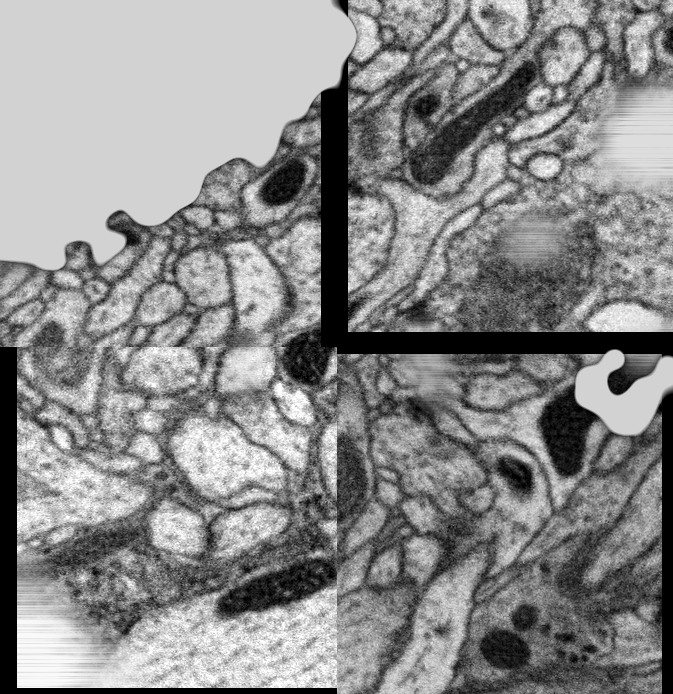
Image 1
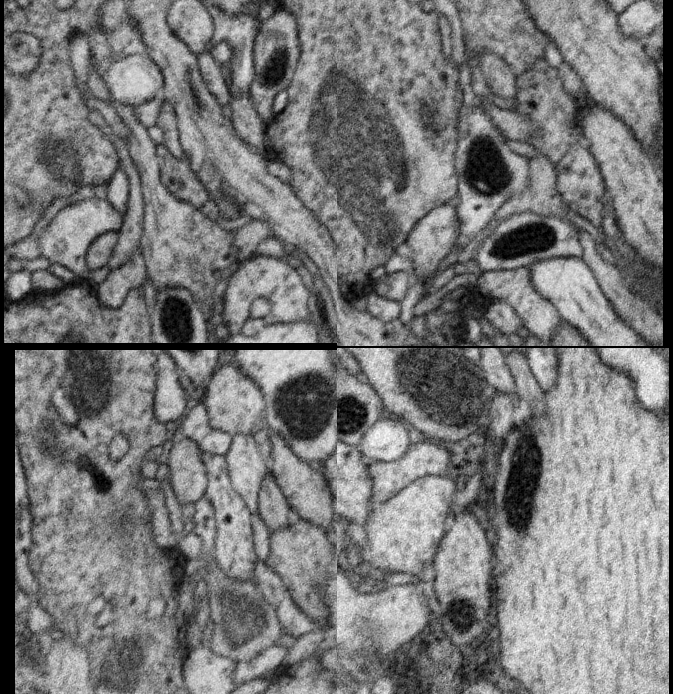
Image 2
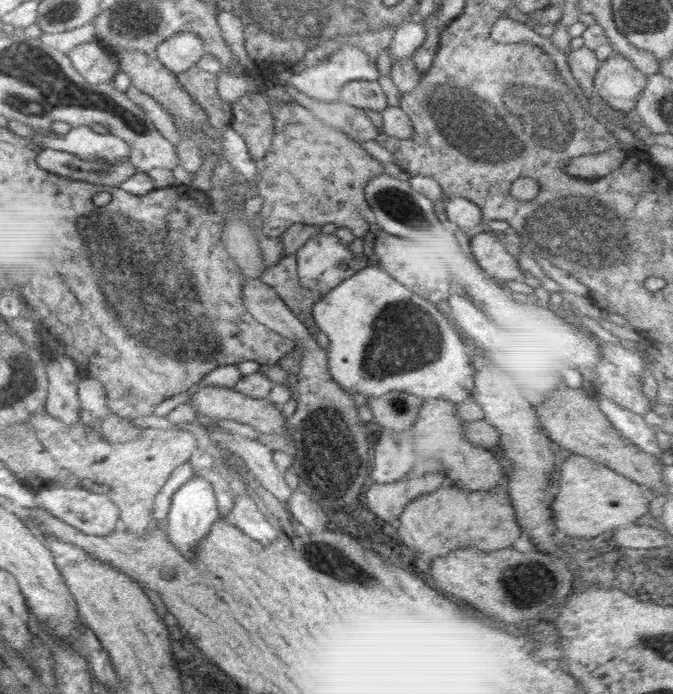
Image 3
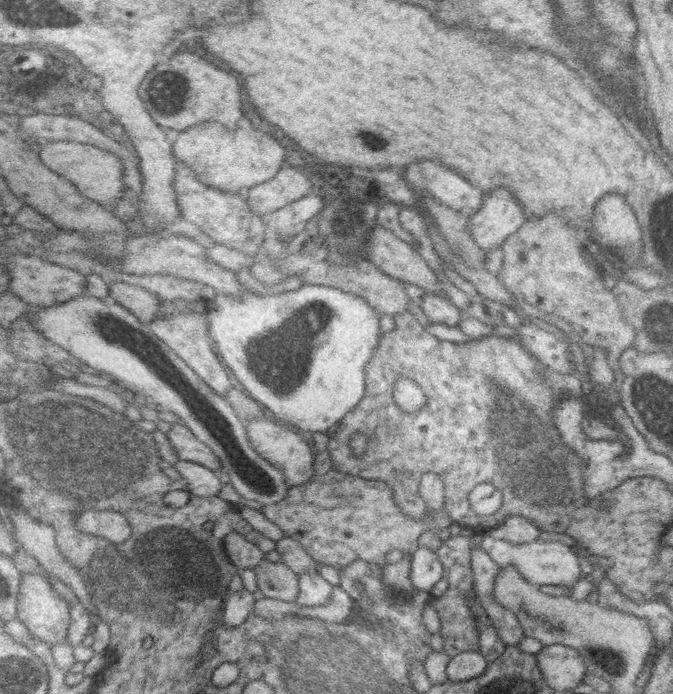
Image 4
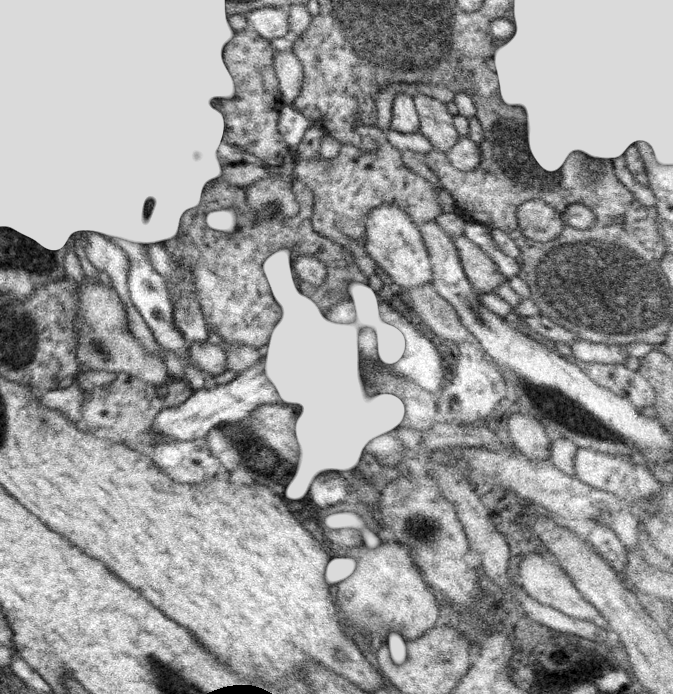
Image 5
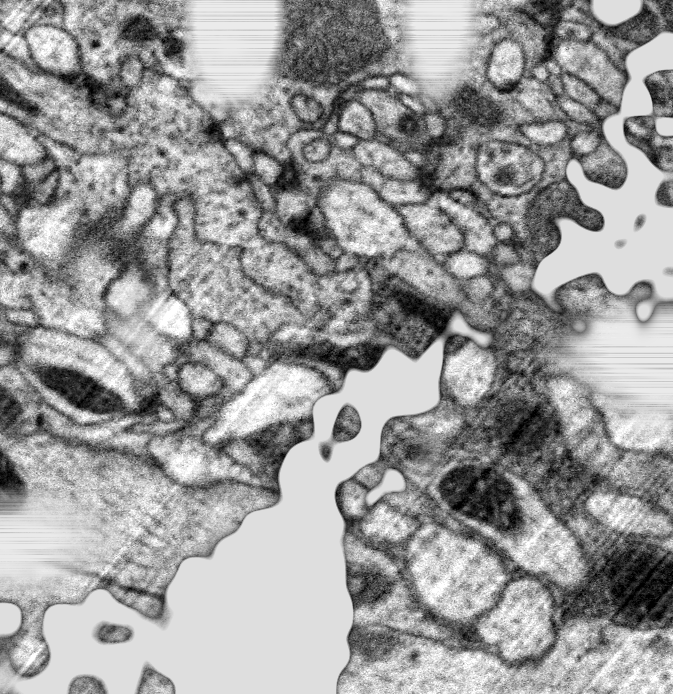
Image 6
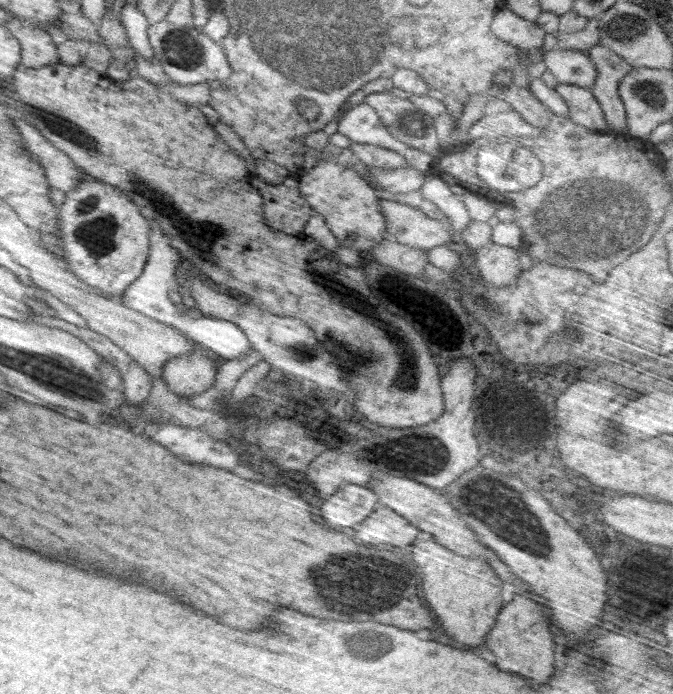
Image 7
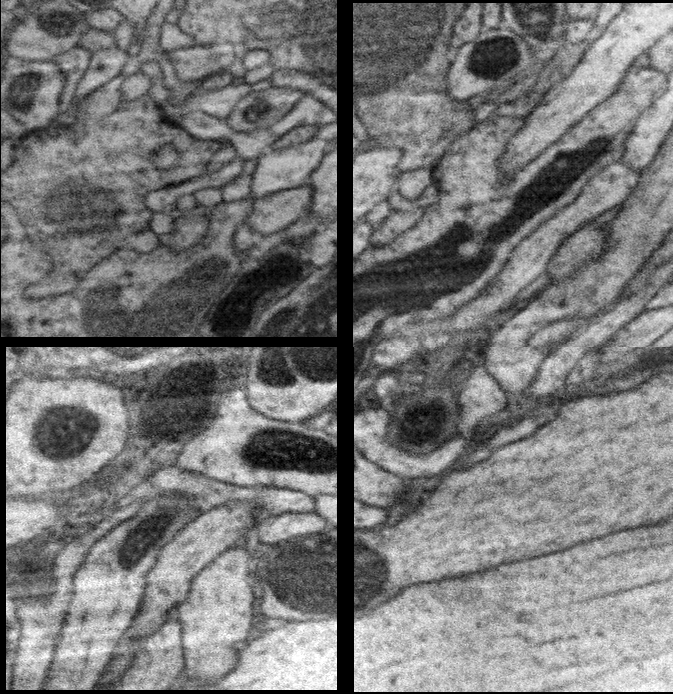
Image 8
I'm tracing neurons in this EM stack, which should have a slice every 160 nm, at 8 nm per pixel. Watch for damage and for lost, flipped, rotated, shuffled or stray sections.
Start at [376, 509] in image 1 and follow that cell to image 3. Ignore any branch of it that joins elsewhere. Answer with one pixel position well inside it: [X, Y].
[260, 460]

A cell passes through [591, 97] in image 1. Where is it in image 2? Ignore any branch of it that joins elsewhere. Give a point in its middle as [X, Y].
[277, 51]

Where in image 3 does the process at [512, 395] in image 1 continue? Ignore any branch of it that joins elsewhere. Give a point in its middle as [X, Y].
[219, 403]

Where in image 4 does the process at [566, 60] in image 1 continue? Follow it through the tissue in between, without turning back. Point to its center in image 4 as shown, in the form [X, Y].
[562, 669]

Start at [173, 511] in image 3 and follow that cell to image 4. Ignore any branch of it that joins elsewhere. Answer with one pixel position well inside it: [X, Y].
[500, 215]

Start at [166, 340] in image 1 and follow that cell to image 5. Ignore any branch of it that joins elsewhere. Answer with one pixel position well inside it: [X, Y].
[531, 437]

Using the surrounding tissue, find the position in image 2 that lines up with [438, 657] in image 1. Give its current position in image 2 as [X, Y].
[653, 369]

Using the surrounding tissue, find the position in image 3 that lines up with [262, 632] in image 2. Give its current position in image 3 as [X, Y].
[644, 402]

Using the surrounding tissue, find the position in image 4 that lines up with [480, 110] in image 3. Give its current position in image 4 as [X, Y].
[171, 574]

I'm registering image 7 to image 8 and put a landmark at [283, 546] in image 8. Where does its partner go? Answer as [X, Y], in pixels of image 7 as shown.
[395, 550]

